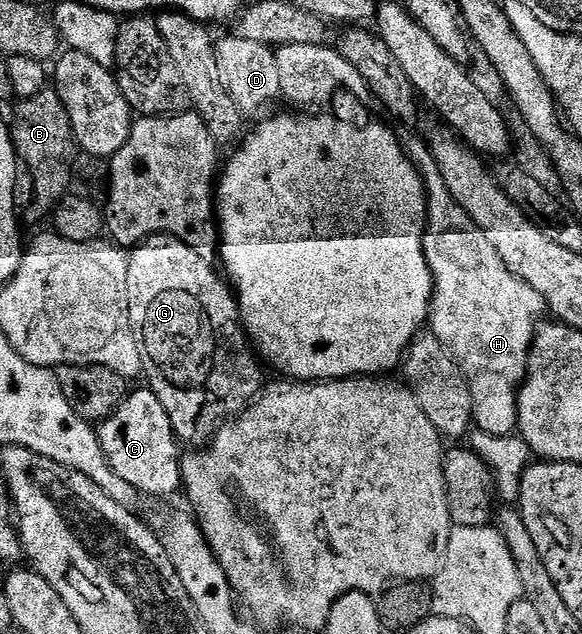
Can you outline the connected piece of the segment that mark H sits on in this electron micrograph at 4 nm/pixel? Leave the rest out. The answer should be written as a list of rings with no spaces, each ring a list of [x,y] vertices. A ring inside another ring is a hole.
[[[424,142],[408,144],[407,154],[425,181],[425,262],[433,270],[434,281],[431,333],[449,350],[449,354],[460,363],[465,372],[465,379],[471,389],[476,430],[491,433],[495,437],[514,434],[517,431],[517,395],[525,381],[525,374],[529,371],[529,351],[533,348],[533,335],[546,314],[546,301],[539,297],[539,293],[535,293],[535,289],[519,281],[519,277],[515,277],[507,265],[503,265],[499,253],[495,253],[495,248],[491,246],[491,241],[487,241],[475,221],[463,213],[463,209],[451,197],[447,185],[443,185],[428,146]]]

